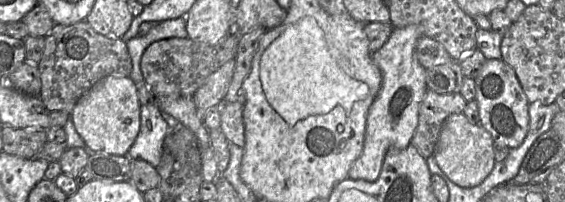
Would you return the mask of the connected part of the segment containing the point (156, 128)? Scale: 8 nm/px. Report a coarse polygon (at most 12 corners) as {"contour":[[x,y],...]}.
{"contour":[[156,104],[141,106],[126,156],[157,167],[171,128]]}

